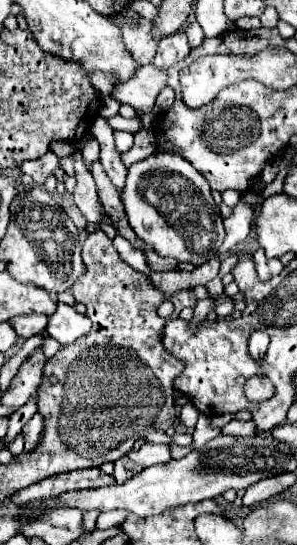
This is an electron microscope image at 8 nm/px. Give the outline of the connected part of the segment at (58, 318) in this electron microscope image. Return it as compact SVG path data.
M57 302L57 310L49 316L45 332L53 336L59 344L71 344L85 332L89 332L89 318L77 314L63 302Z

